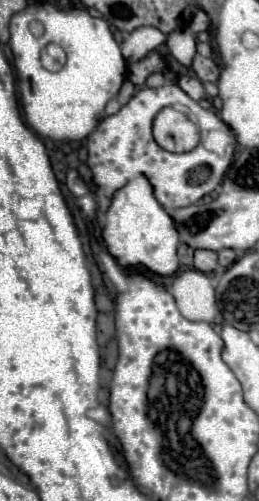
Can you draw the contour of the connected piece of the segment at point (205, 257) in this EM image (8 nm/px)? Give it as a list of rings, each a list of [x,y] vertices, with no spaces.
[[[198,249],[194,253],[194,267],[202,273],[212,273],[218,267],[218,253],[214,251],[206,251],[206,249]]]

